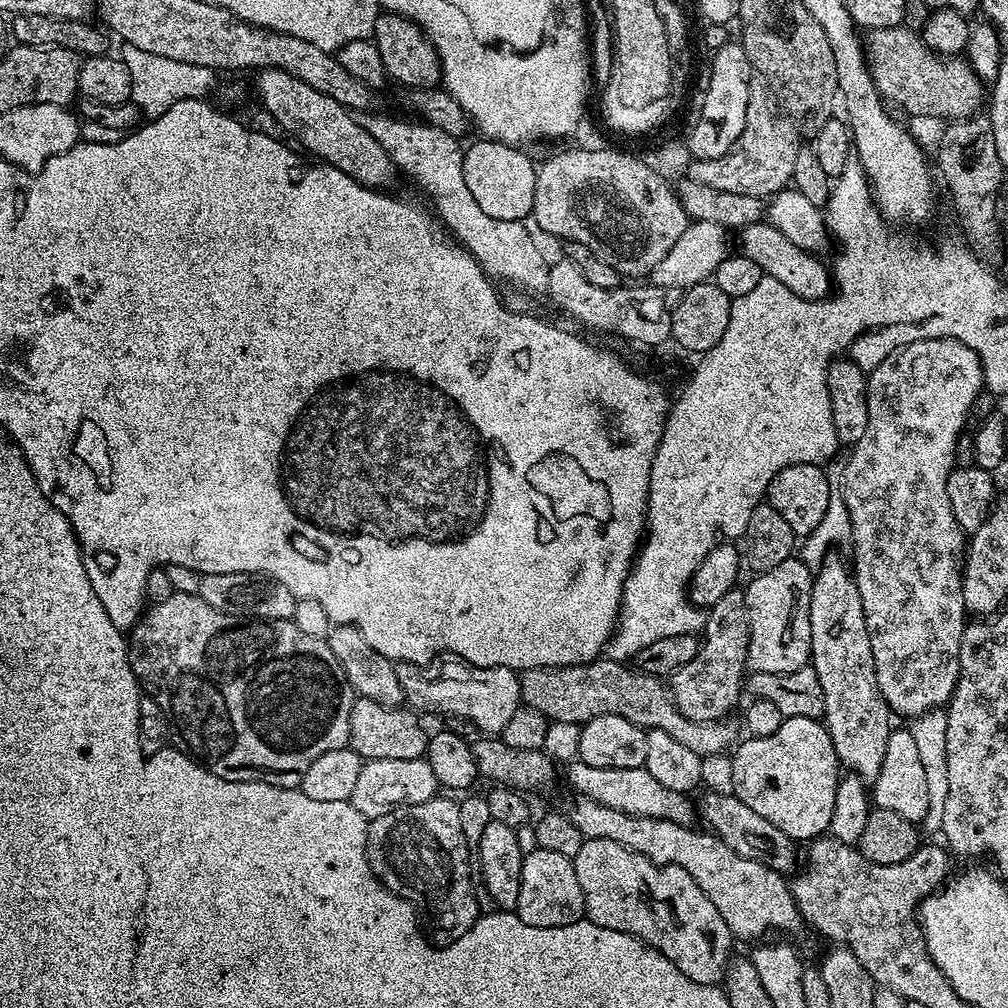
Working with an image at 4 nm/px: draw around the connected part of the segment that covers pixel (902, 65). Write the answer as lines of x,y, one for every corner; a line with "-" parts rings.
896,25
894,27
888,28
879,28
873,29
866,38
866,52
868,48
868,69
870,73
870,80
871,83
876,87
877,93
887,102
887,103
894,103
898,107
902,108
904,111
908,112
910,115
916,118
944,118
946,122
953,122
953,121
969,121
971,118
975,117
980,109
983,109
986,104
986,99
988,96
987,89
984,87
982,88
983,81
976,75
972,70
971,67
967,64
965,59
958,59
958,58
946,58
942,60
933,49
929,48
929,46
923,40
923,37
916,31
916,33
910,29
908,26
905,25

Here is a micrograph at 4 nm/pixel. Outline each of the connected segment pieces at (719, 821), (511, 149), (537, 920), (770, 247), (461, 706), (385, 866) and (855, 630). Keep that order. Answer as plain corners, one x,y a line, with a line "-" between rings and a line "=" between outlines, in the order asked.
708,792
701,800
698,800
698,816
701,821
704,819
709,824
705,825
710,829
712,835
726,842
726,846
730,846
734,854
742,854
742,858
762,862
781,874
792,874
797,871
797,841
782,834
778,826
766,822
766,818
761,818
757,812
750,810
750,806
746,806
746,802
742,802
738,797
731,794
723,796
720,792
=
476,138
472,145
464,148
462,174
466,178
466,186
470,194
474,194
474,202
478,202
480,209
490,214
490,218
524,222
531,217
537,165
532,164
524,150
520,146
487,138
=
545,848
525,852
522,862
522,882
518,886
518,906
515,913
522,918
522,922
526,922
526,926
542,926
543,928
566,926
581,919
585,915
584,895
582,886
578,886
578,874
574,874
572,857
554,854
554,850
=
767,222
748,224
739,229
738,236
740,236
739,255
758,262
765,276
778,278
782,286
794,290
794,294
807,300
818,300
829,295
834,280
826,264
820,261
821,257
794,246
794,242
790,242
790,238
786,238
786,234
782,234
773,224
=
396,664
398,674
398,686
402,686
405,701
413,709
424,712
441,712
444,716
457,716
460,720
469,720
476,728
481,728
481,733
498,734
510,722
510,717
514,715
514,710
522,707
520,699
520,677
511,668
472,668
469,671
468,680
460,682
458,680
430,680
426,673
420,673
421,669
415,664
=
437,794
431,800
417,804
403,803
399,808
374,818
368,825
368,864
372,867
372,873
390,891
407,900
421,917
429,916
442,931
452,932
448,934
458,937
470,930
482,913
476,901
477,889
472,889
474,872
468,869
470,841
458,818
458,803
455,799
447,800
443,795
=
829,554
824,557
823,564
815,569
812,577
812,593
810,594
810,634
812,635
812,655
810,657
810,667
818,674
818,683
822,685
824,691
824,714
822,723
827,728
830,738
834,742
834,750
836,756
840,760
841,765
851,775
860,776
866,782
874,782
880,776
882,770
882,762
886,758
886,742
890,738
894,727
894,716
890,711
886,698
882,698
882,690
878,690
878,678
874,670
874,650
870,650
870,634
866,630
866,618
862,610
862,598
858,594
858,586
856,585
856,577
848,568
839,560
835,554

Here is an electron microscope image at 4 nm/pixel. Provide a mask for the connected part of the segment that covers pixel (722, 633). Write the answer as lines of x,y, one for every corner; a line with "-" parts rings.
731,588
707,609
698,654
670,677
672,700
683,716
694,722
714,722
733,715
746,680
749,638
744,592

